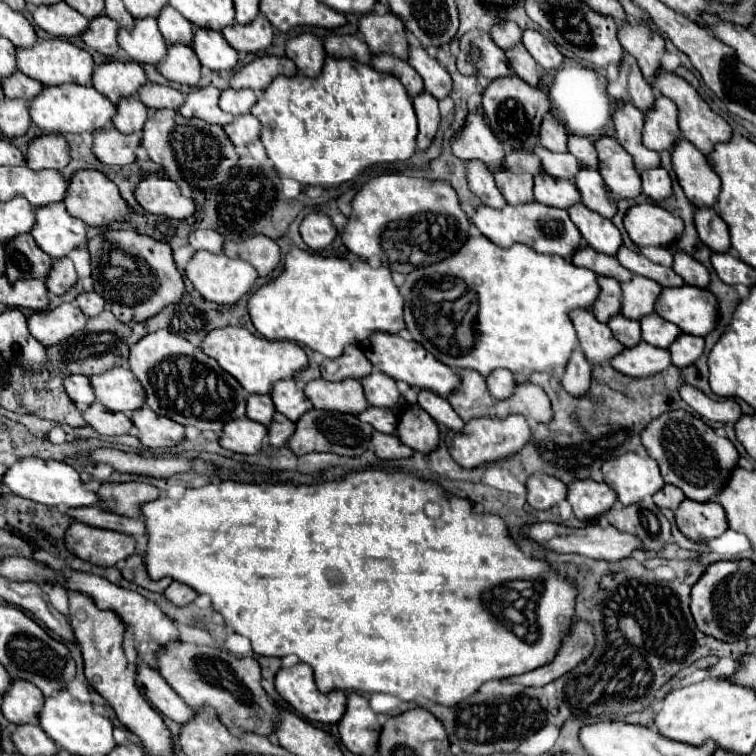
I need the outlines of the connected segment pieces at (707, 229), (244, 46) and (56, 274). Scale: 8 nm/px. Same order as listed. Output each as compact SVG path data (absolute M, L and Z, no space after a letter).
M696 208L696 228L700 240L712 252L728 252L730 250L730 232L726 222L716 214L714 208Z
M260 14L258 20L250 22L250 24L234 24L230 28L222 30L222 36L232 44L232 48L236 48L238 52L248 52L248 54L256 54L256 52L264 52L270 48L272 44L272 24Z
M70 258L66 260L54 260L54 268L50 270L50 276L46 278L46 286L52 294L62 296L66 294L74 284L78 282L78 272Z

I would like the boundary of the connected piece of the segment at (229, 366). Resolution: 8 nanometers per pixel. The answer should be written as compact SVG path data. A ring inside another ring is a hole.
M232 326L210 332L210 336L206 336L206 342L202 342L202 352L214 358L228 374L236 376L236 380L244 384L250 394L270 394L274 382L294 378L308 366L308 356L296 342L274 342L254 336L244 328Z

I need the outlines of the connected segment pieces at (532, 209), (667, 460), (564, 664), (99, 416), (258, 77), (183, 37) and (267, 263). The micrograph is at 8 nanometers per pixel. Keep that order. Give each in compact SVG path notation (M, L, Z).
M522 204L522 206L506 206L502 210L494 210L488 206L478 206L476 214L470 218L472 224L496 246L510 248L512 244L524 244L540 254L558 254L562 258L572 258L572 254L584 244L582 234L570 220L566 210L546 208L544 204Z
M686 410L666 412L648 424L642 432L642 444L658 462L664 482L678 486L686 498L696 502L714 500L728 486L740 458L736 446L728 438L718 438L702 418L696 418Z
M574 622L570 630L564 634L560 650L554 660L520 676L508 678L504 682L518 682L522 686L544 686L558 676L570 672L576 664L580 664L586 656L590 656L590 648L594 648L594 632L586 622Z
M94 402L90 408L86 408L84 420L98 434L104 434L104 436L120 436L120 434L130 434L134 430L134 422L132 422L132 418L128 414L110 412L100 402Z
M260 56L256 58L254 62L246 64L232 80L230 80L230 86L236 88L236 90L242 90L242 88L250 88L254 92L264 92L270 82L276 78L276 76L294 76L298 74L298 68L296 64L282 56L282 58L276 58L276 56Z
M166 6L162 14L158 14L158 28L162 36L172 44L190 46L194 42L194 24L190 24L190 20L186 20L172 6Z
M250 236L238 244L226 242L224 254L228 258L240 258L244 262L250 262L260 276L272 276L282 262L278 244L266 236Z

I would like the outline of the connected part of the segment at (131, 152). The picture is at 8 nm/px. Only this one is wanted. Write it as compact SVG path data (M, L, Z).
M108 128L106 132L98 132L98 136L94 136L92 152L104 164L128 166L136 160L136 148L140 144L140 134L122 134L116 128Z

